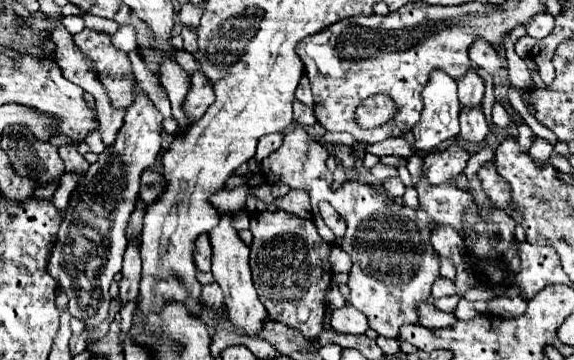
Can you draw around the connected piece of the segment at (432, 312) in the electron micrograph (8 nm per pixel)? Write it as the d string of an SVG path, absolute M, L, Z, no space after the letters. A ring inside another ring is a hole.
M423 302L423 306L419 306L419 324L425 326L425 328L437 330L437 328L445 328L445 326L449 326L453 322L455 322L453 314L441 312L429 302Z

